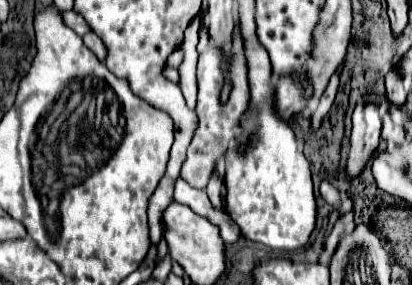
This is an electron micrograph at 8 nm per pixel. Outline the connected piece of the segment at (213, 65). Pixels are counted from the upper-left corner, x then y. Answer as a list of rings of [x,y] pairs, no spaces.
[[[234,40],[230,54],[228,54],[228,62],[230,62],[230,78],[232,78],[232,92],[226,104],[220,104],[218,96],[220,96],[220,88],[222,88],[222,54],[218,50],[214,50],[212,46],[200,54],[198,60],[198,70],[196,70],[196,80],[198,80],[198,102],[196,102],[196,116],[198,116],[198,126],[194,130],[194,138],[188,146],[188,154],[186,154],[186,162],[180,168],[180,176],[194,188],[206,188],[208,178],[218,162],[220,156],[224,156],[228,144],[236,138],[234,136],[234,126],[240,120],[240,116],[246,112],[248,102],[250,102],[250,94],[248,94],[248,76],[246,76],[246,60],[244,60],[244,46],[242,40]]]

